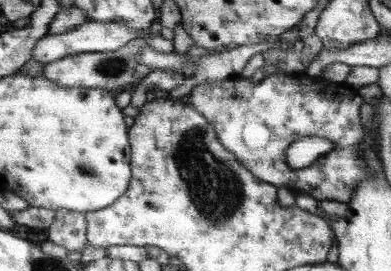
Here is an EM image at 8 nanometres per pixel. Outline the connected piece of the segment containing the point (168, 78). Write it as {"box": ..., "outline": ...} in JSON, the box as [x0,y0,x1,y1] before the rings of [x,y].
{"box":[129,69,185,108],"outline":[[[156,69],[149,71],[135,84],[129,104],[132,107],[141,108],[146,103],[145,93],[147,89],[156,88],[170,92],[175,88],[181,87],[180,83],[182,81],[185,83],[185,80],[183,74],[175,70]]]}

